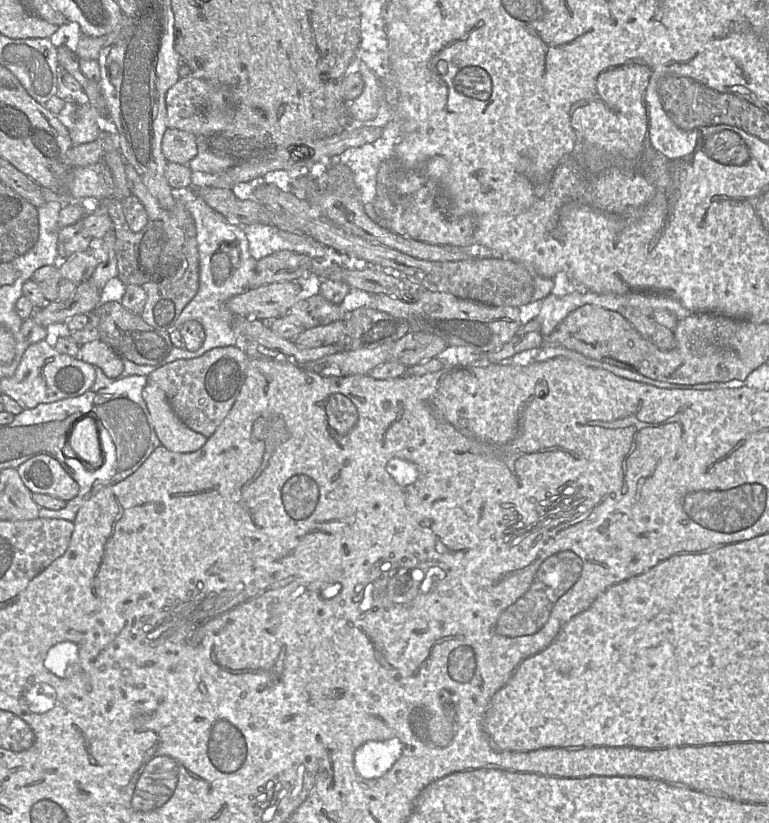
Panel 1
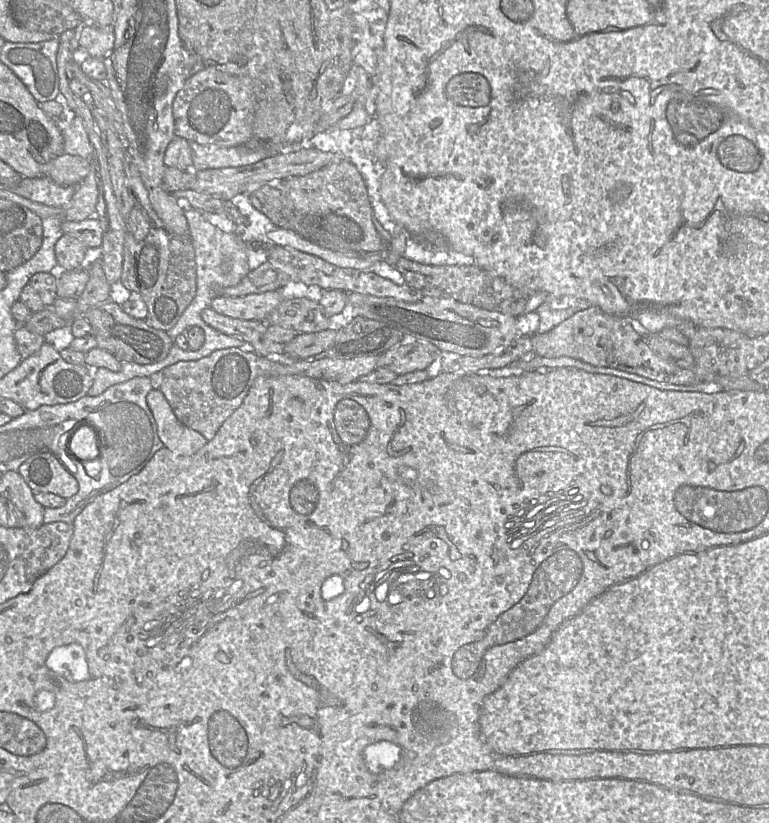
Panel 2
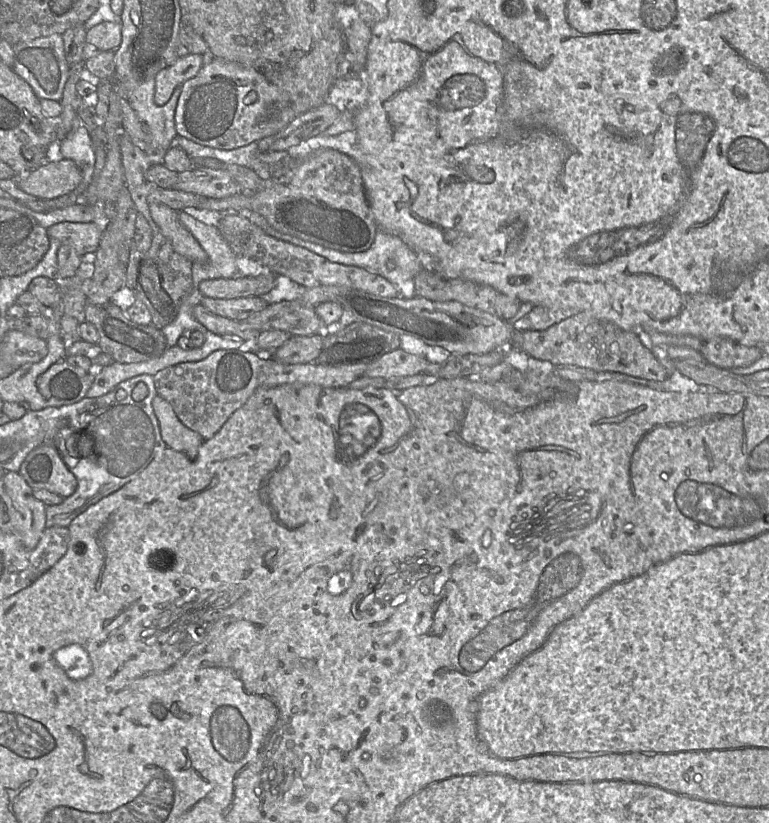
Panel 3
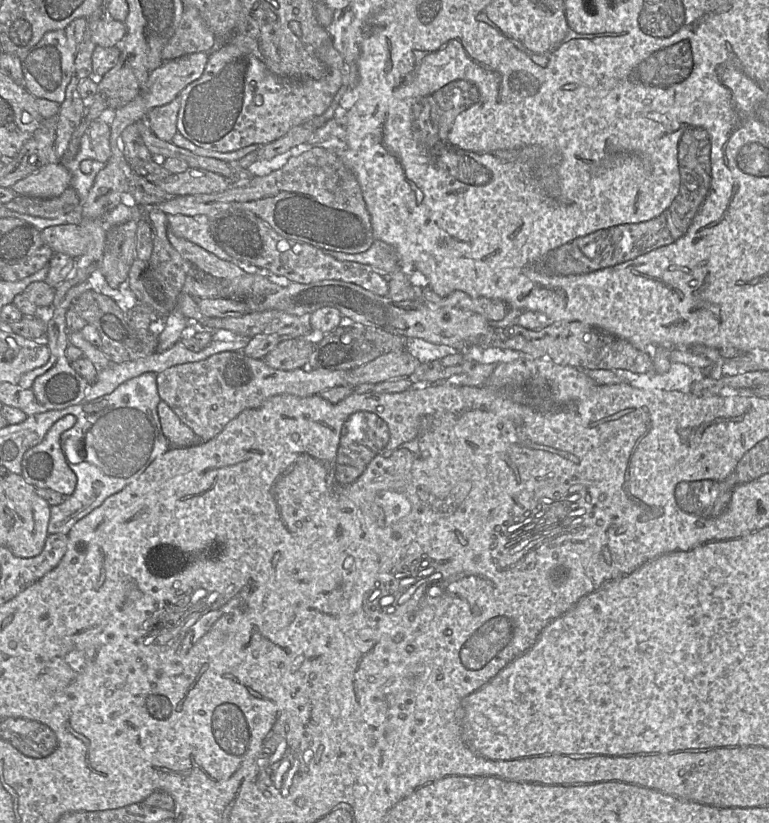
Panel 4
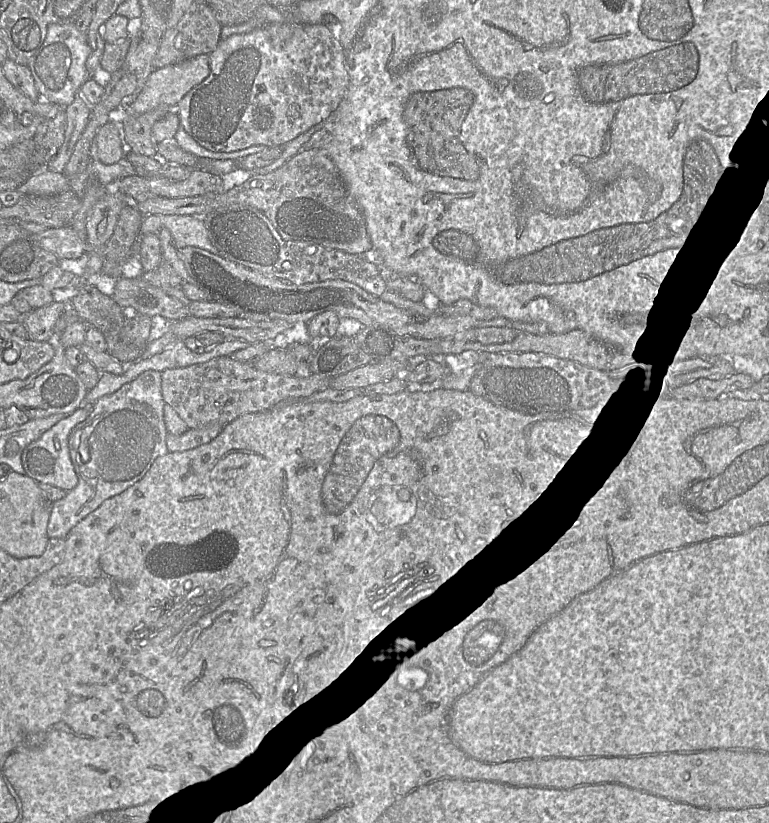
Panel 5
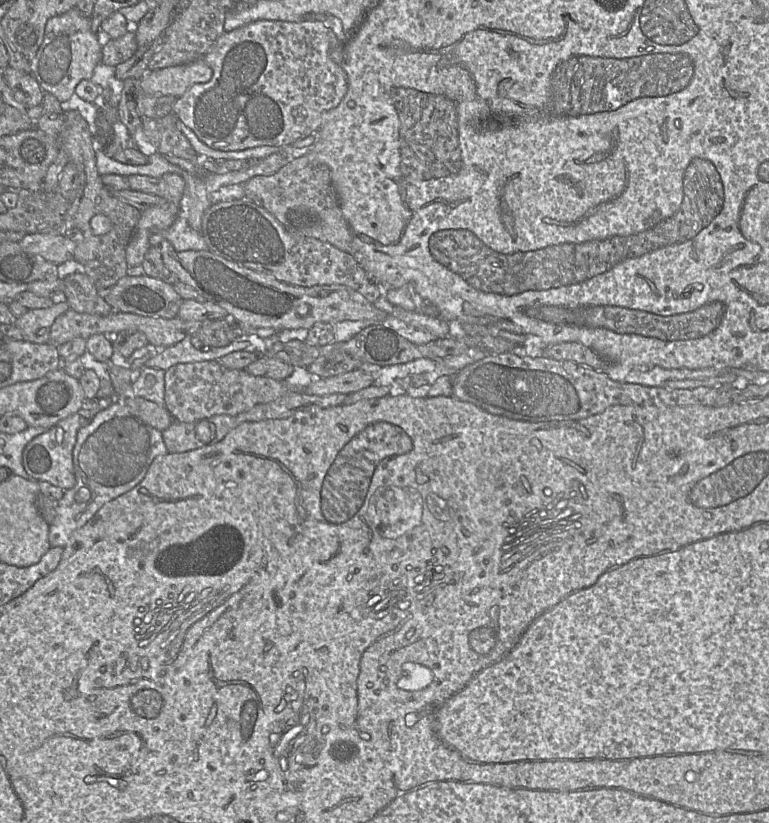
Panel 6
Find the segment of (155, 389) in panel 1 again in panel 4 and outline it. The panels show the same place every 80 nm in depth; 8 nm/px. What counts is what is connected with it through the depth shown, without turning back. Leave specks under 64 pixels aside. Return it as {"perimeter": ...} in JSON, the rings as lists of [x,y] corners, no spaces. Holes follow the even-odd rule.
{"perimeter":[[[162,400],[157,406],[160,425],[170,447],[189,447],[200,441],[198,436],[185,425],[175,412]]]}

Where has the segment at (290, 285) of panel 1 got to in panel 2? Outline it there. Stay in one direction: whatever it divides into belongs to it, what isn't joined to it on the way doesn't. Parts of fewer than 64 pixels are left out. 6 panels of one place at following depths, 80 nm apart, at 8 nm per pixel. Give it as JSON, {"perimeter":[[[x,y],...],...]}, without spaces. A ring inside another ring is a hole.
{"perimeter":[[[277,290],[245,296],[217,296],[210,308],[217,313],[241,320],[263,321],[283,301]]]}

